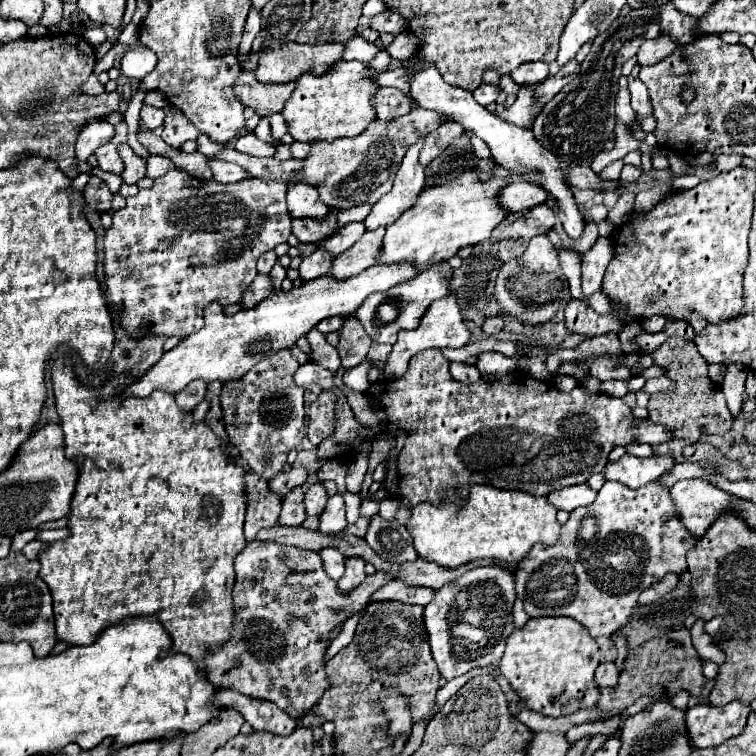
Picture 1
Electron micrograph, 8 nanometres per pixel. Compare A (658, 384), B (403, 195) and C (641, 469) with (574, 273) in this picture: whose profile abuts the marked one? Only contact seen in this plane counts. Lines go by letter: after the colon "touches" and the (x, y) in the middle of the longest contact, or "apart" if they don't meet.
A: apart
B: apart
C: apart

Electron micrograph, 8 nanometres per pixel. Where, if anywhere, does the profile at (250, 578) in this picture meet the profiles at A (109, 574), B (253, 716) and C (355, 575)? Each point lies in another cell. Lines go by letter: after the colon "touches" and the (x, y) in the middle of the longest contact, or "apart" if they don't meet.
A: touches (234, 611)
B: touches (262, 699)
C: touches (352, 590)

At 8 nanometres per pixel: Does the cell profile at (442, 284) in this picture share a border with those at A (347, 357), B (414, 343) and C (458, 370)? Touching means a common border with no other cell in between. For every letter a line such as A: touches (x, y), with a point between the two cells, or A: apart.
A: touches (363, 328)
B: touches (420, 318)
C: apart

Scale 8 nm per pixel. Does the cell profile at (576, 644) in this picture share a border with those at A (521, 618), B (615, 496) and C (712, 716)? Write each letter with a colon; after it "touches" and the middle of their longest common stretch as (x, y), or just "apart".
A: touches (523, 625)
B: touches (572, 619)
C: apart

